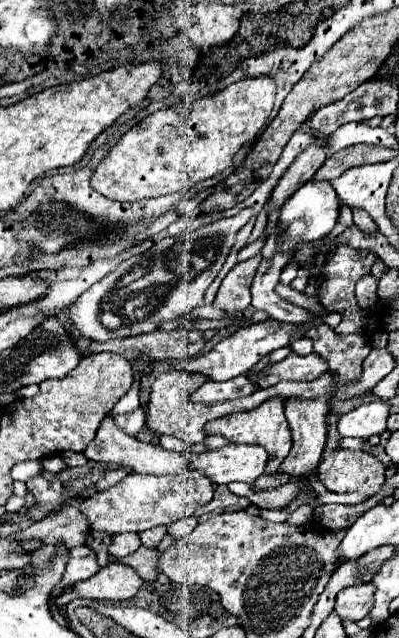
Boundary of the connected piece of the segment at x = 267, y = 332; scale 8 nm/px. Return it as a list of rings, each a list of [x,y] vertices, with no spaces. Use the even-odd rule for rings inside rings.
[[[311,313],[311,319],[301,323],[301,325],[295,325],[295,323],[283,323],[283,321],[277,321],[277,319],[265,319],[261,323],[253,323],[253,325],[247,325],[247,327],[241,327],[237,329],[231,337],[219,341],[209,353],[201,355],[201,357],[195,357],[195,359],[189,359],[185,361],[185,371],[189,373],[205,373],[209,375],[209,379],[213,381],[227,381],[231,377],[237,377],[237,375],[243,375],[249,371],[249,367],[253,367],[259,359],[263,359],[269,351],[275,351],[275,349],[281,349],[281,347],[289,347],[289,343],[293,339],[299,339],[299,337],[305,337],[305,333],[323,323],[323,317],[321,315],[313,315]]]

